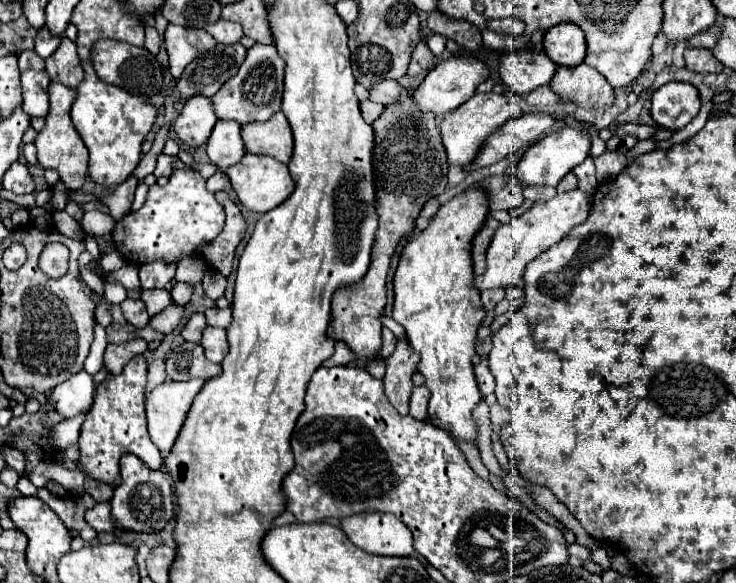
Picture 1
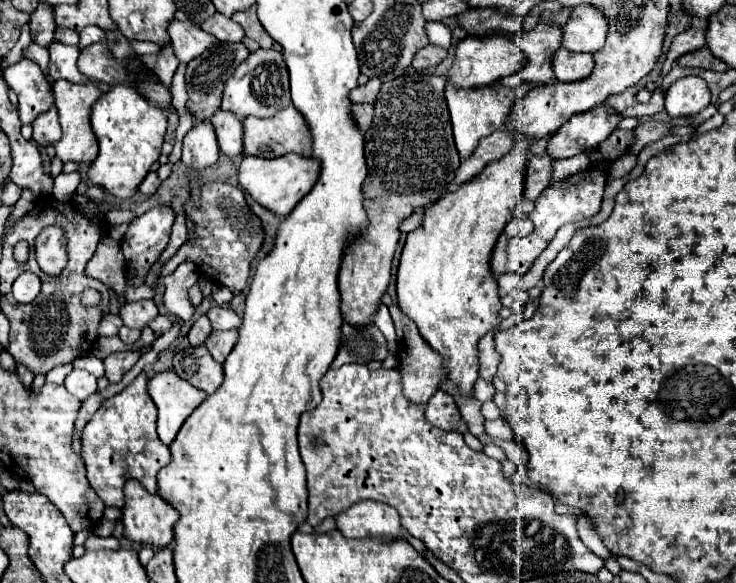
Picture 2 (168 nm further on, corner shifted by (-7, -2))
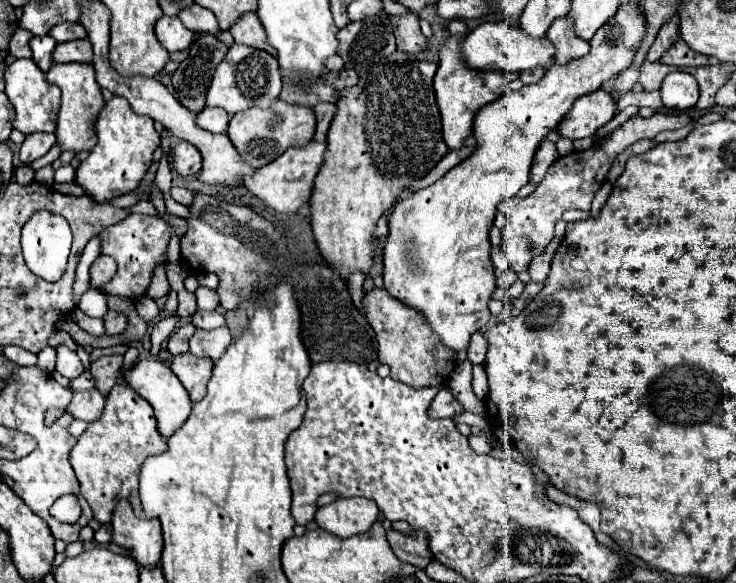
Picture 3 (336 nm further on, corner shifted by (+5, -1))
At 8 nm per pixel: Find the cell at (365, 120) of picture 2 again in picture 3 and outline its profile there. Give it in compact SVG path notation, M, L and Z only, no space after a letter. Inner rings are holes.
M320 103L320 105L314 107L314 113L316 113L316 133L314 133L314 139L316 141L326 141L326 133L328 133L328 127L332 123L332 117L334 117L334 105Z

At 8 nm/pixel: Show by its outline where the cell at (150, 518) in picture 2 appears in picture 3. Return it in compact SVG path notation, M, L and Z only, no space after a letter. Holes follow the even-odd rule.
M120 501L112 517L112 541L130 551L140 567L156 567L162 557L162 529L156 519L138 519L128 501Z

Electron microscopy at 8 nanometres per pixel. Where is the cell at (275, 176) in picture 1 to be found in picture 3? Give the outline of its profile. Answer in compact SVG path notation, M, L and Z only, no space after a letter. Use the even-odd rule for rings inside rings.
M310 141L304 147L290 147L276 161L256 169L252 177L244 177L244 185L274 211L296 213L312 197L312 183L324 161L324 151L326 151L326 143L318 143L318 141Z

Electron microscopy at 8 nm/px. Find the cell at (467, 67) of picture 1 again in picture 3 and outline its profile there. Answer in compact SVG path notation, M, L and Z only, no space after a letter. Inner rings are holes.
M486 21L478 25L474 31L466 35L462 41L462 55L468 63L468 67L474 67L478 71L526 71L532 67L544 67L548 69L554 63L554 45L548 37L530 37L520 27L512 27L506 21Z

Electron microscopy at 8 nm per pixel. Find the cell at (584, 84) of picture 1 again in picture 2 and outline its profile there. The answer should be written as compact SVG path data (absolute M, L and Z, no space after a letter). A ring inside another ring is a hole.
M560 48L554 54L552 68L554 68L556 80L578 82L578 80L584 80L592 74L594 60L592 60L592 54L572 54L572 52Z

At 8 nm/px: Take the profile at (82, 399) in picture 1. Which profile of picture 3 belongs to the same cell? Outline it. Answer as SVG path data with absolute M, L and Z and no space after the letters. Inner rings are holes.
M58 345L56 347L56 371L68 379L74 379L84 371L84 365L78 359L76 351L72 351L66 345Z

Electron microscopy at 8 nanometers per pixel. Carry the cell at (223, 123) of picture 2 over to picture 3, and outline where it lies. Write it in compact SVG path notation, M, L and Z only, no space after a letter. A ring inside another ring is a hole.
M204 107L196 115L196 125L210 133L226 133L228 121L230 121L230 115L220 107Z

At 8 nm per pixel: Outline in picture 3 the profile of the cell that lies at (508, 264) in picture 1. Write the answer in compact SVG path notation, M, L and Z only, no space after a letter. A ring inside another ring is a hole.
M656 113L648 119L636 115L628 119L622 127L612 131L608 137L598 139L590 149L586 151L572 151L560 159L556 159L554 165L550 165L544 181L536 187L536 191L524 199L514 197L506 199L498 205L498 211L506 217L506 227L502 229L502 251L506 253L506 259L510 267L520 273L526 271L534 257L544 253L544 249L554 239L554 225L562 219L562 213L568 209L580 209L590 211L590 203L596 195L596 191L606 181L606 173L616 159L618 153L622 153L628 145L640 141L640 139L654 139L660 131L666 129L678 129L688 125L692 119L688 113Z

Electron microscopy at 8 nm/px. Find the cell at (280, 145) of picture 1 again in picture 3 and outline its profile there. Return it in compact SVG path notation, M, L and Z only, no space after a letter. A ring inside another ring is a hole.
M276 99L268 109L252 107L242 113L236 113L228 125L228 137L248 165L264 167L272 163L276 157L280 157L288 147L304 147L306 143L310 143L314 137L314 127L316 117L312 109Z

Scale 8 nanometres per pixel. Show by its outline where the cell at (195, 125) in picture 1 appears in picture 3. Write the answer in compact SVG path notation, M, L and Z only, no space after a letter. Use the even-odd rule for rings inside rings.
M182 141L178 147L174 147L172 153L172 167L180 173L180 175L196 175L202 169L202 157L200 151L192 145Z

